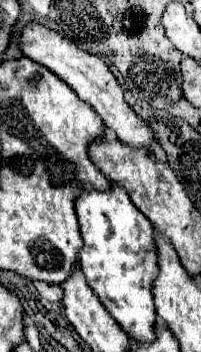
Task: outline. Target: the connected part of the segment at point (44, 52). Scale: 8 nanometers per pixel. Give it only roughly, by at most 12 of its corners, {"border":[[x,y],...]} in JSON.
{"border":[[28,23],[24,57],[48,67],[132,147],[152,129],[100,57]]}

